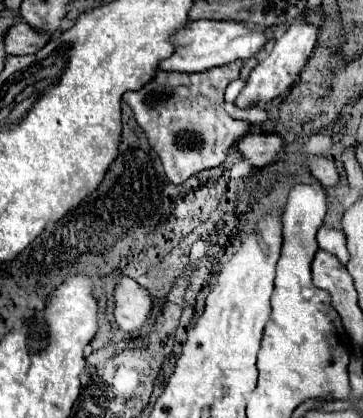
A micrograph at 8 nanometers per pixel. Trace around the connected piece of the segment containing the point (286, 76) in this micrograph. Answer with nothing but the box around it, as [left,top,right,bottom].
[237,22,319,108]

